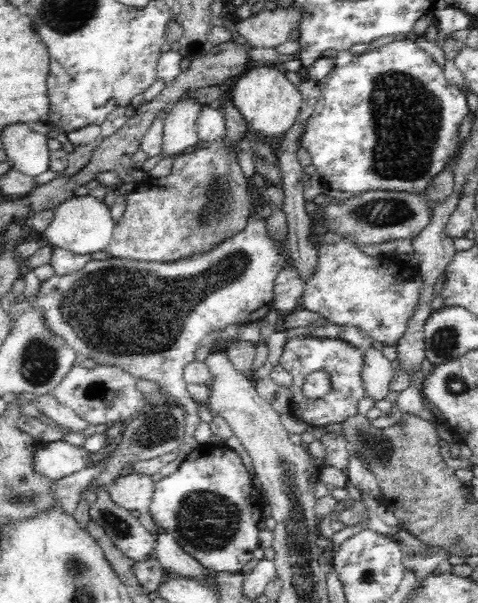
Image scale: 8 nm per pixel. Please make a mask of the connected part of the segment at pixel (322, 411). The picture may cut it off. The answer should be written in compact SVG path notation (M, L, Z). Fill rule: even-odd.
M288 331L287 343L283 345L279 365L291 376L293 392L291 413L310 426L326 426L331 423L343 423L349 416L357 414L357 403L366 396L362 369L364 352L339 338L313 338ZM325 370L331 378L331 391L321 399L309 399L302 392L302 383L308 373Z

